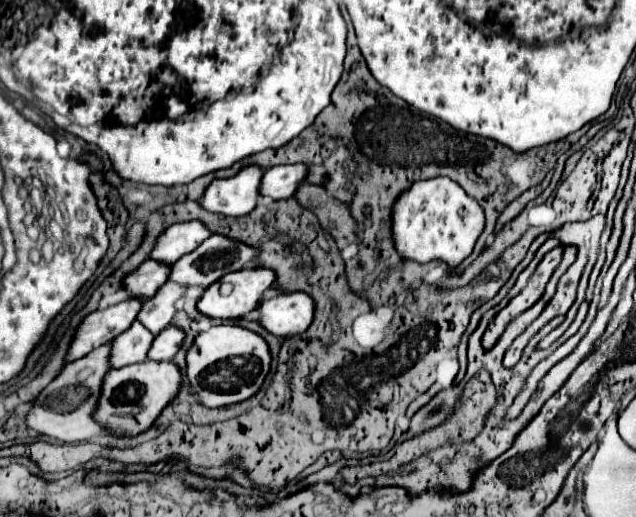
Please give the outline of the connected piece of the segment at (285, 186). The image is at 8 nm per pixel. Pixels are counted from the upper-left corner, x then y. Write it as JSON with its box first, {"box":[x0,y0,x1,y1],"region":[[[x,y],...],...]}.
{"box":[260,164,308,200],"region":[[[304,164],[294,166],[272,166],[264,170],[262,182],[260,182],[260,196],[272,198],[272,200],[284,200],[290,198],[296,188],[306,180],[308,168]]]}

